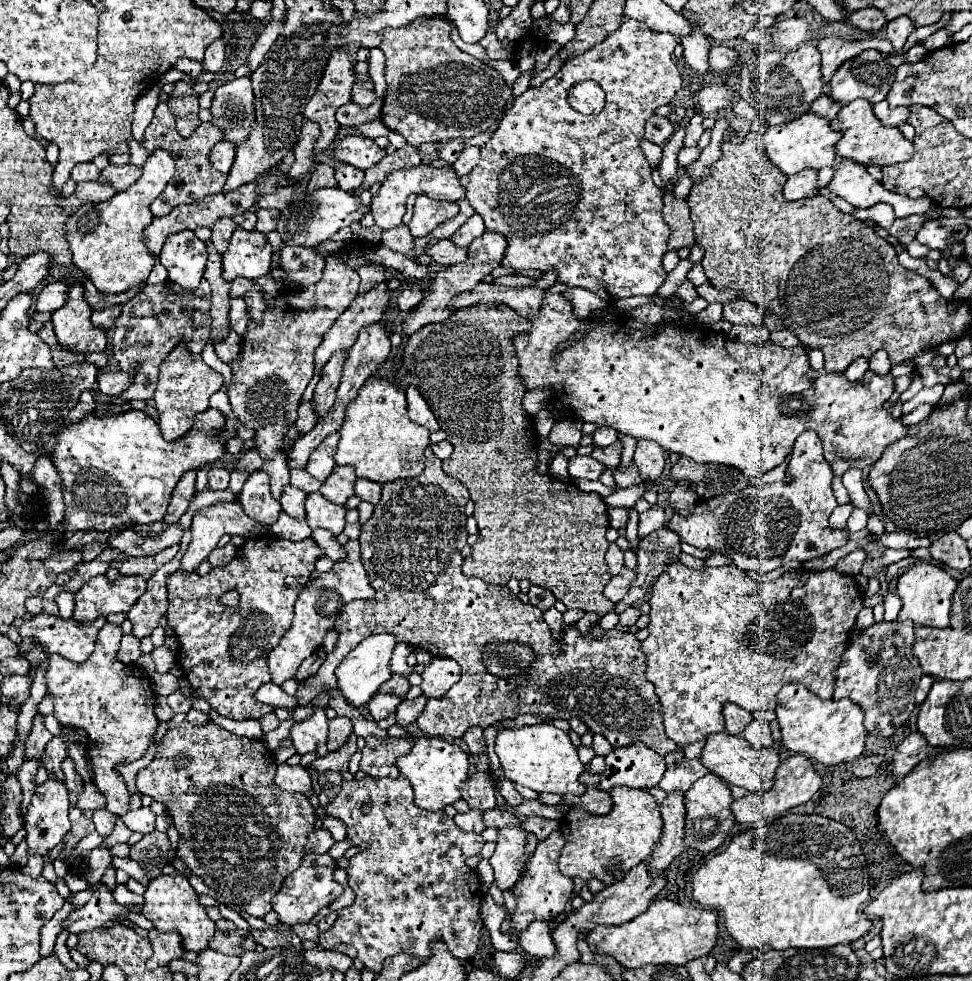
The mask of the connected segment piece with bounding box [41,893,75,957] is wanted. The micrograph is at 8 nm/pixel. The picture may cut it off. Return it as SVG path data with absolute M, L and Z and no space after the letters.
M73 893L65 899L65 905L63 909L59 909L51 921L45 923L45 927L41 929L41 955L49 955L53 953L53 947L55 947L55 939L57 935L61 933L63 929L63 923L65 923L65 917L69 917L69 913L75 909L75 903L73 903Z

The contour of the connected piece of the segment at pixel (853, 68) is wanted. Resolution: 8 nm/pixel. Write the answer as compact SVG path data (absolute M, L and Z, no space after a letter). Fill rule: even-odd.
M863 51L861 55L841 63L841 69L837 69L837 73L833 73L833 77L825 83L825 95L841 105L851 103L853 99L859 97L867 99L869 103L879 103L887 97L893 79L895 79L895 67L889 65L879 51Z

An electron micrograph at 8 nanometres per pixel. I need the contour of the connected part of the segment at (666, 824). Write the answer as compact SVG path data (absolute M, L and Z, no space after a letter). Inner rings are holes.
M669 793L667 799L661 803L661 817L663 817L663 835L657 841L653 853L643 861L649 869L651 877L663 873L669 863L683 851L683 829L685 829L685 799L681 793Z

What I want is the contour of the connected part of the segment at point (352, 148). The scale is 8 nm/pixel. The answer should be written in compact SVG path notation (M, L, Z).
M347 135L335 143L333 157L341 163L349 163L365 171L385 157L385 149L379 149L373 139L361 135Z

